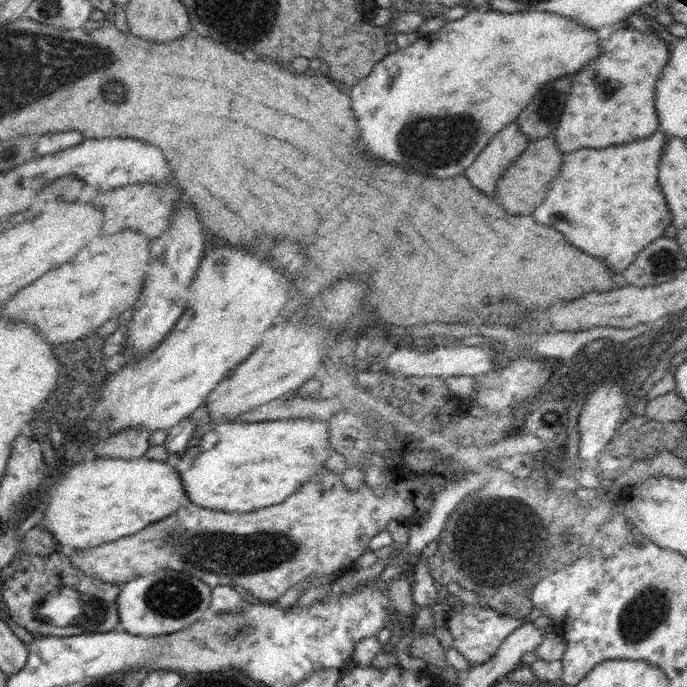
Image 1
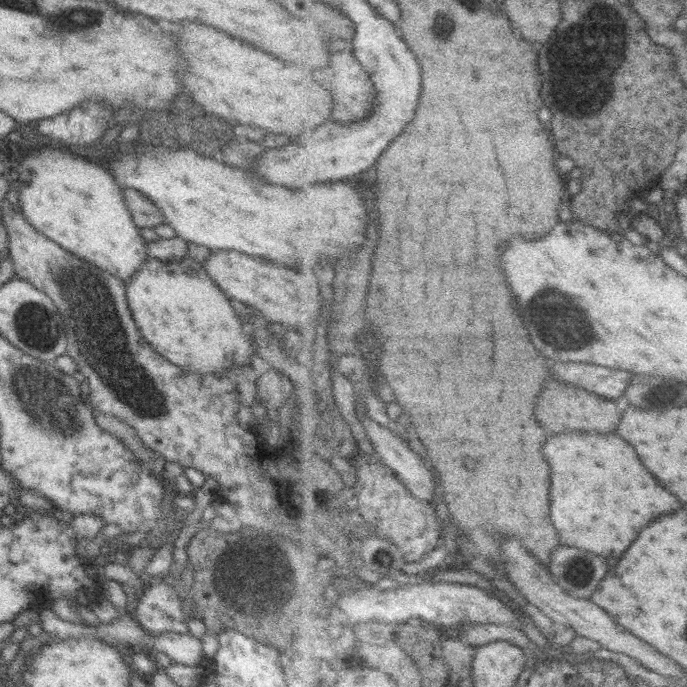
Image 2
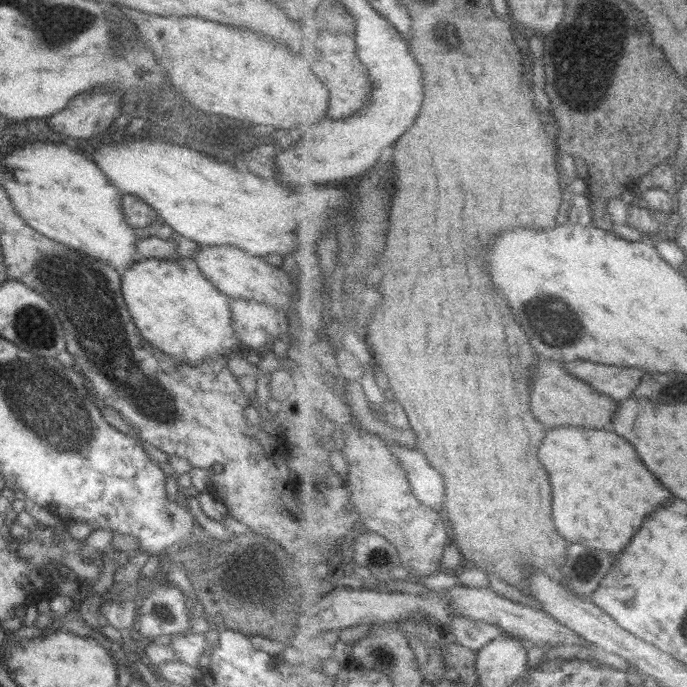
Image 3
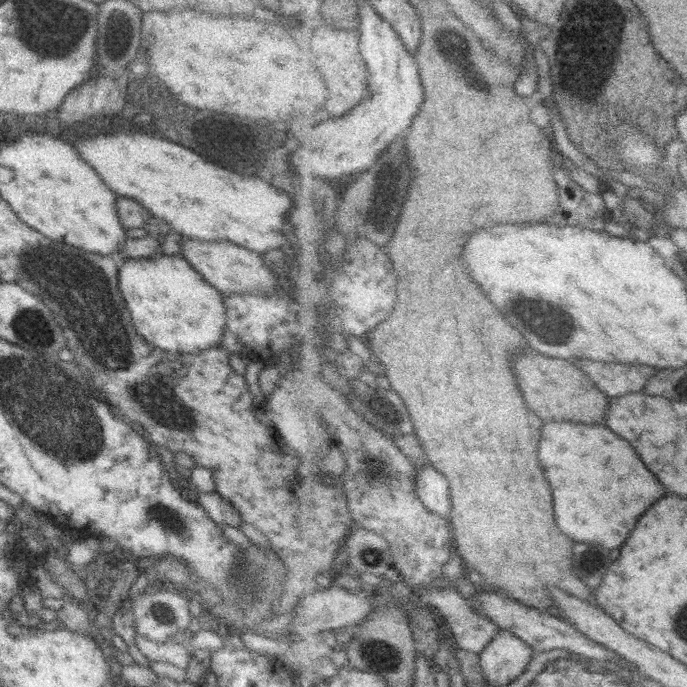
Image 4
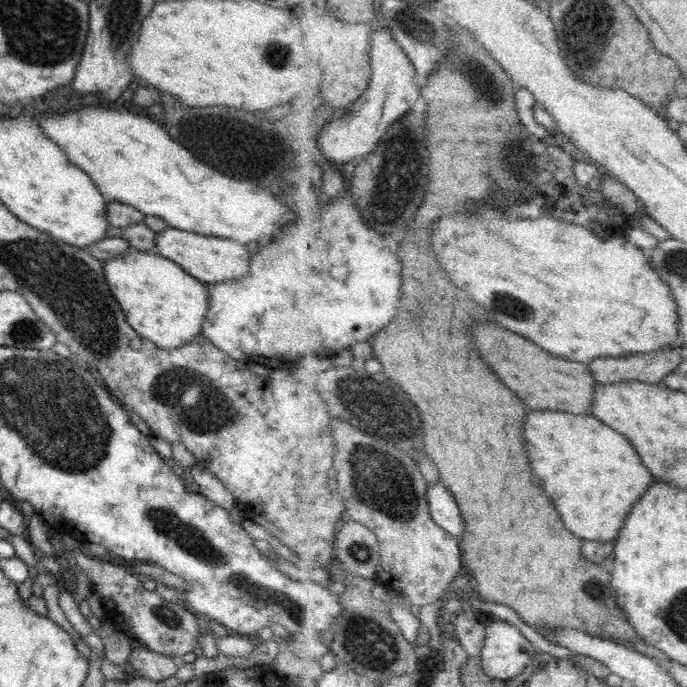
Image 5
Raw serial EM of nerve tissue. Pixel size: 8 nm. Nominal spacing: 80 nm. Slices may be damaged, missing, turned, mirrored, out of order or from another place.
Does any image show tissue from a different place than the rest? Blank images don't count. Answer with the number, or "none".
none

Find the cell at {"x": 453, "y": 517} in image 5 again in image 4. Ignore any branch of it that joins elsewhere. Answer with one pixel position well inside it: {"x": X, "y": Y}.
{"x": 433, "y": 487}

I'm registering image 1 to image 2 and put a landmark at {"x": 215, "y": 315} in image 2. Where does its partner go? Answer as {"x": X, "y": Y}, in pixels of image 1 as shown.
{"x": 253, "y": 439}

